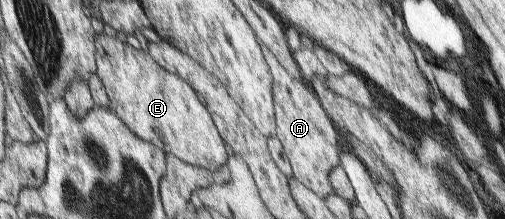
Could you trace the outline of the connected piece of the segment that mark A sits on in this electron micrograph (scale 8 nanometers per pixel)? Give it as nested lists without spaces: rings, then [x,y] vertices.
[[[261,45],[261,48],[270,68],[270,74],[273,75],[276,135],[288,156],[293,178],[324,199],[334,193],[328,178],[331,170],[340,165],[337,128],[326,114],[312,87],[304,80],[292,78],[266,46]]]

